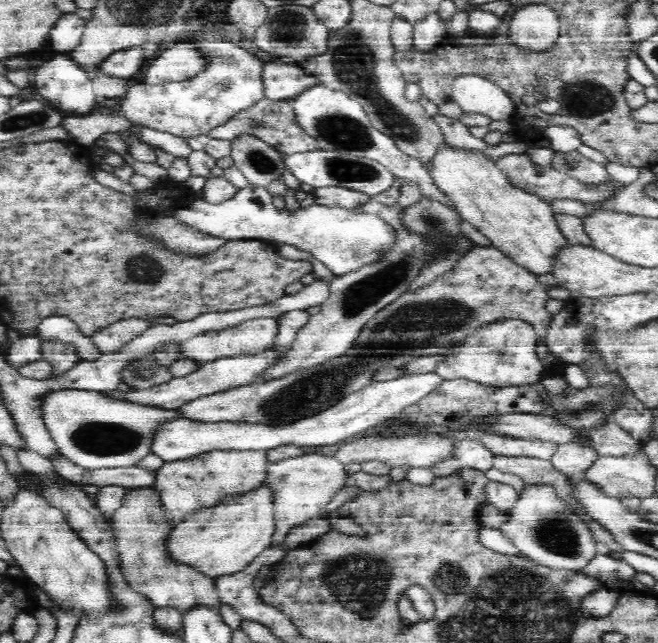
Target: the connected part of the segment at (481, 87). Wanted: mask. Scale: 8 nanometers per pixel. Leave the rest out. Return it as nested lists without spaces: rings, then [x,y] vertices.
[[[474,75],[454,80],[451,98],[466,112],[481,112],[494,120],[511,119],[518,110],[517,101],[508,91],[490,79]]]

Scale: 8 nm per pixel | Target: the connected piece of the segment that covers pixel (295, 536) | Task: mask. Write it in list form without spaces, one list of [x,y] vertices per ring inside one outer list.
[[[326,515],[302,520],[302,522],[294,524],[294,526],[290,526],[282,546],[284,555],[287,552],[310,546],[319,538],[322,538],[322,535],[330,532],[332,528],[331,518],[328,518]]]

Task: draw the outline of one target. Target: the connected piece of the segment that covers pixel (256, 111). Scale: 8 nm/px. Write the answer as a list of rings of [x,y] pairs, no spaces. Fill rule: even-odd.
[[[266,97],[248,112],[237,114],[228,124],[212,132],[210,137],[232,140],[236,134],[242,134],[243,131],[258,135],[258,138],[270,143],[276,150],[285,155],[309,153],[318,149],[316,140],[306,135],[294,121],[294,111],[292,111],[289,101],[275,101]]]

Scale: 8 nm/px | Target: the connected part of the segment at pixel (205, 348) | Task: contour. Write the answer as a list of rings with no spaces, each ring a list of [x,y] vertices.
[[[267,316],[248,318],[248,320],[240,322],[240,324],[214,328],[214,330],[204,330],[201,334],[188,338],[188,340],[184,341],[181,355],[203,364],[224,357],[262,354],[268,351],[274,343],[273,339],[276,336],[276,330],[275,318],[268,318]]]

